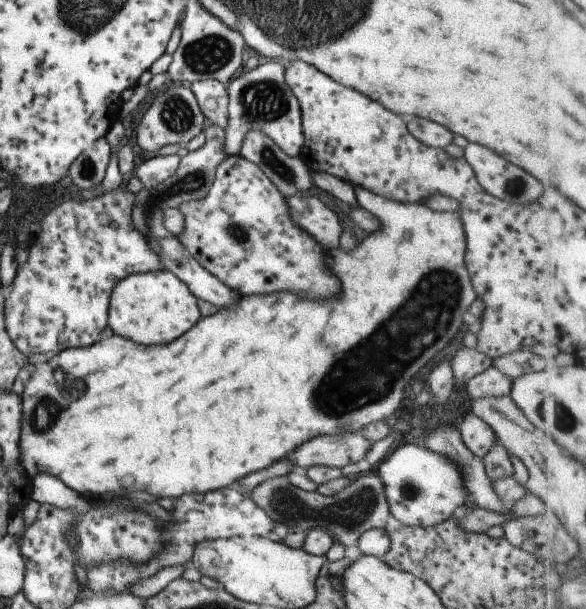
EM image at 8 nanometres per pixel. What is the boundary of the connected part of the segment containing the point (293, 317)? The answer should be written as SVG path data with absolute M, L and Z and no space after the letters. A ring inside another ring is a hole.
M352 187L357 204L365 208L367 212L375 214L375 218L381 222L381 230L367 236L363 244L359 244L349 254L343 250L333 250L327 264L333 270L333 274L341 282L341 296L337 300L329 302L309 302L299 300L293 294L271 294L238 296L233 308L229 310L219 309L215 316L199 320L189 332L185 332L179 340L173 340L165 346L139 346L129 340L123 340L119 336L111 336L107 340L101 340L89 348L79 350L62 350L54 354L49 362L27 366L27 376L22 380L23 391L21 398L21 418L19 428L19 474L31 478L39 472L49 472L55 478L59 478L67 488L71 488L77 494L113 494L113 492L139 492L145 490L149 496L173 499L181 495L203 494L223 487L235 485L238 480L248 474L266 469L269 465L276 463L296 448L315 437L323 435L336 435L341 433L357 433L364 425L377 421L392 422L393 416L401 408L401 397L403 387L417 372L421 372L427 364L459 330L463 312L476 296L469 284L464 263L465 236L461 230L462 224L458 212L431 211L423 202L400 203L390 201L370 193L368 190ZM59 368L67 380L63 384L55 384L51 380L51 372ZM321 396L321 400L329 402L335 408L335 420L325 418L315 412L313 398Z

